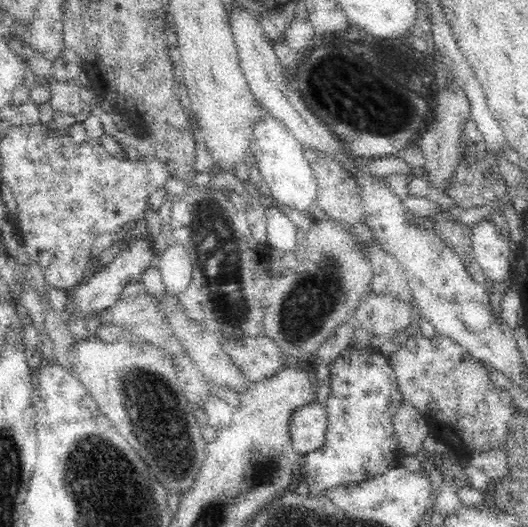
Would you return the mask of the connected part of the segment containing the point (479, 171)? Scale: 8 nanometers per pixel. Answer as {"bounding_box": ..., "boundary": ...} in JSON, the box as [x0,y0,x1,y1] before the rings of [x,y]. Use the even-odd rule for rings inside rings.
{"bounding_box":[441,119,509,208],"boundary":[[[472,119],[468,120],[461,135],[458,165],[454,173],[448,177],[448,183],[444,183],[444,186],[441,187],[455,201],[454,205],[457,208],[484,207],[489,201],[502,198],[509,190],[500,175],[500,169],[493,154],[486,150],[486,146],[476,122]],[[502,185],[504,185],[504,189],[502,189]]]}

